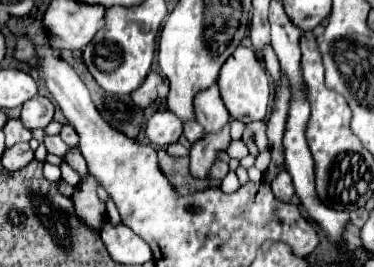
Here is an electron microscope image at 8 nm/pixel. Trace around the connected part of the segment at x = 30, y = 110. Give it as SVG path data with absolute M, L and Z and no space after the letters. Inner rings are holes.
M34 96L34 100L22 106L20 120L28 130L34 130L34 128L46 128L52 122L52 116L54 116L54 104L44 96Z

